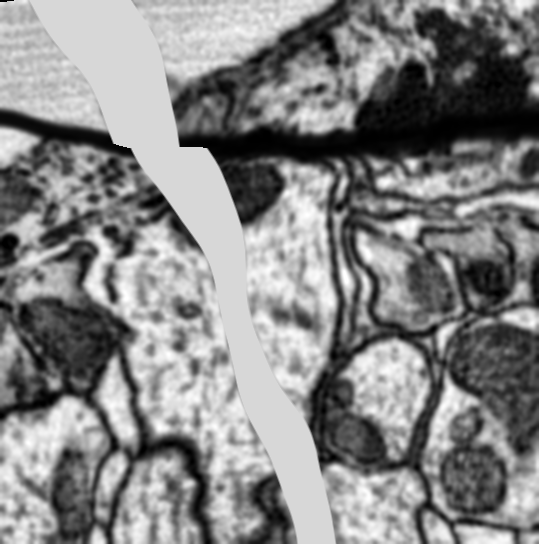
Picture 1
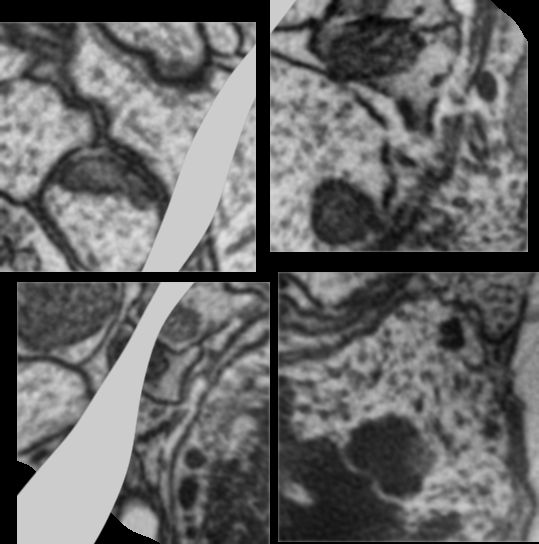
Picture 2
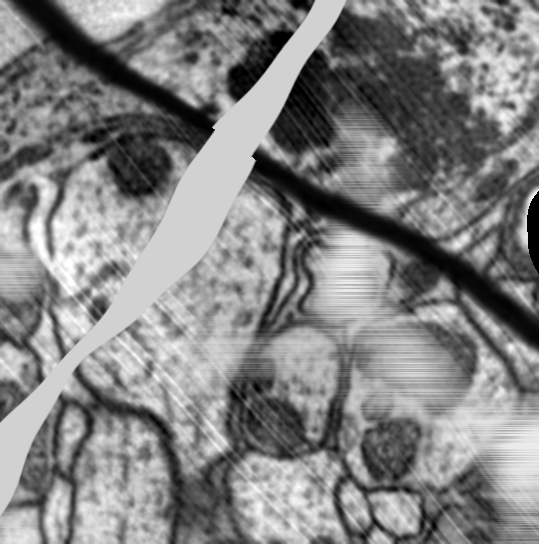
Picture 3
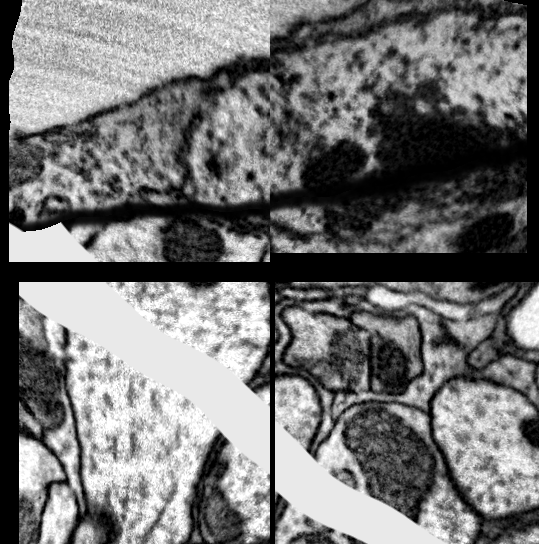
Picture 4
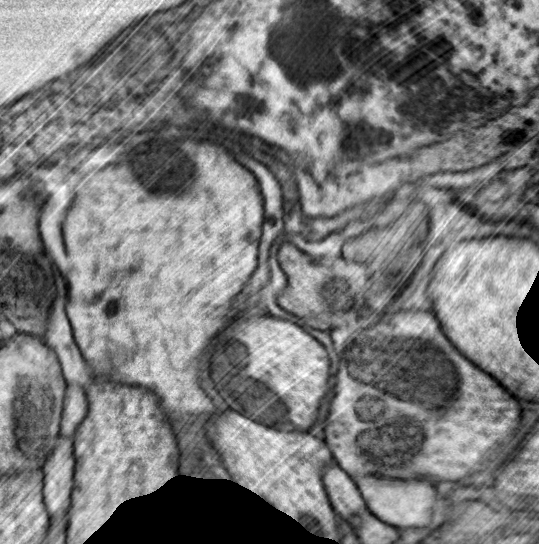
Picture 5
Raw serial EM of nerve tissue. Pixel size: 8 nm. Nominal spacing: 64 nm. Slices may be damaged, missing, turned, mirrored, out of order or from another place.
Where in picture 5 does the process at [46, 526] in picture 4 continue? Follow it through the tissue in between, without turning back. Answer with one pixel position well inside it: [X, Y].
[74, 411]

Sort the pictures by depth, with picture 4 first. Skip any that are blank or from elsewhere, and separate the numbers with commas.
4, 2, 1, 3, 5

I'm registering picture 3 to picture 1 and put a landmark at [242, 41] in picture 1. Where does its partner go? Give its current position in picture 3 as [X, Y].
[113, 16]

